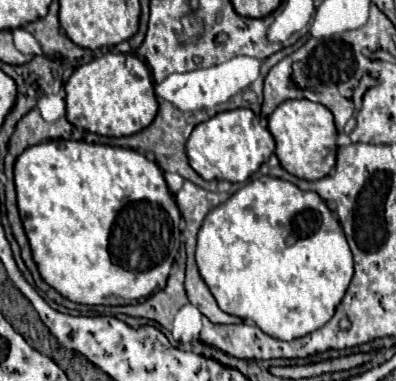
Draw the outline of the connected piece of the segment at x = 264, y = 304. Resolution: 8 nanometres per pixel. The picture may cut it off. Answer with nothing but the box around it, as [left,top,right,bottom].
[198,176,354,340]

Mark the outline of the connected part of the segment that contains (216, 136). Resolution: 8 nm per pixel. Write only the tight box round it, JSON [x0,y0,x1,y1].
[186,108,274,182]

